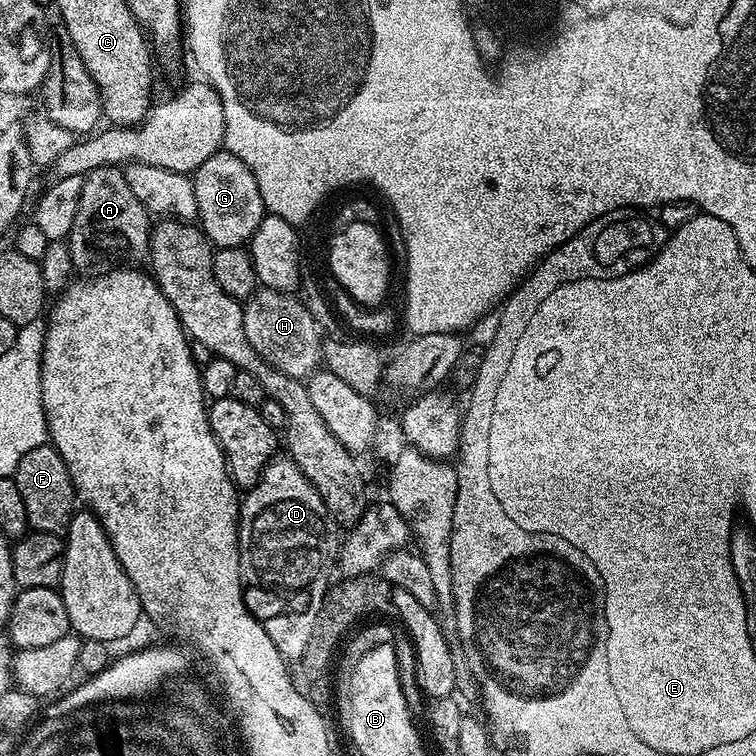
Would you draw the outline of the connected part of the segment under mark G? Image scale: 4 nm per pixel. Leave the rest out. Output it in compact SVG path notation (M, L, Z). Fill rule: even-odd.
M227 150L215 152L192 174L198 206L198 227L209 245L239 248L247 245L266 215L253 172Z

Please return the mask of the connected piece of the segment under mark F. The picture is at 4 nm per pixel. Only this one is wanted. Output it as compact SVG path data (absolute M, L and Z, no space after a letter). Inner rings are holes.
M48 442L30 450L30 454L22 454L22 462L18 462L14 479L26 506L29 529L63 537L77 511L78 497L66 462L62 462L62 454L58 454L58 450Z

